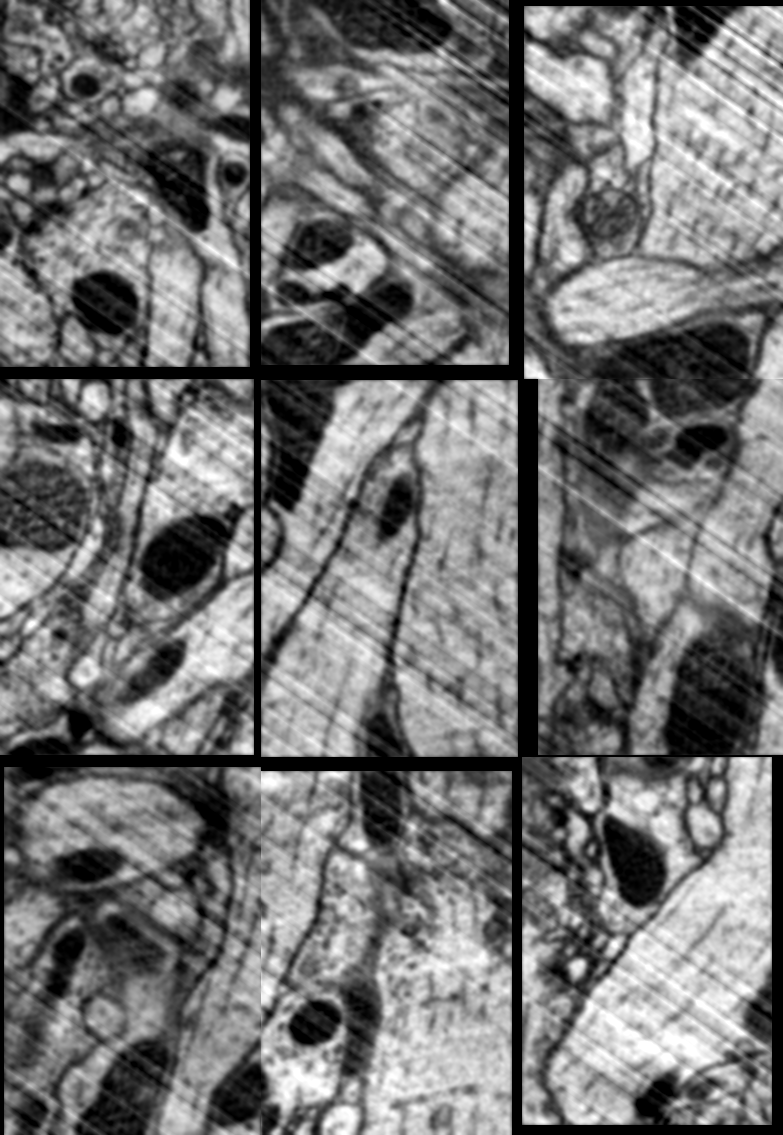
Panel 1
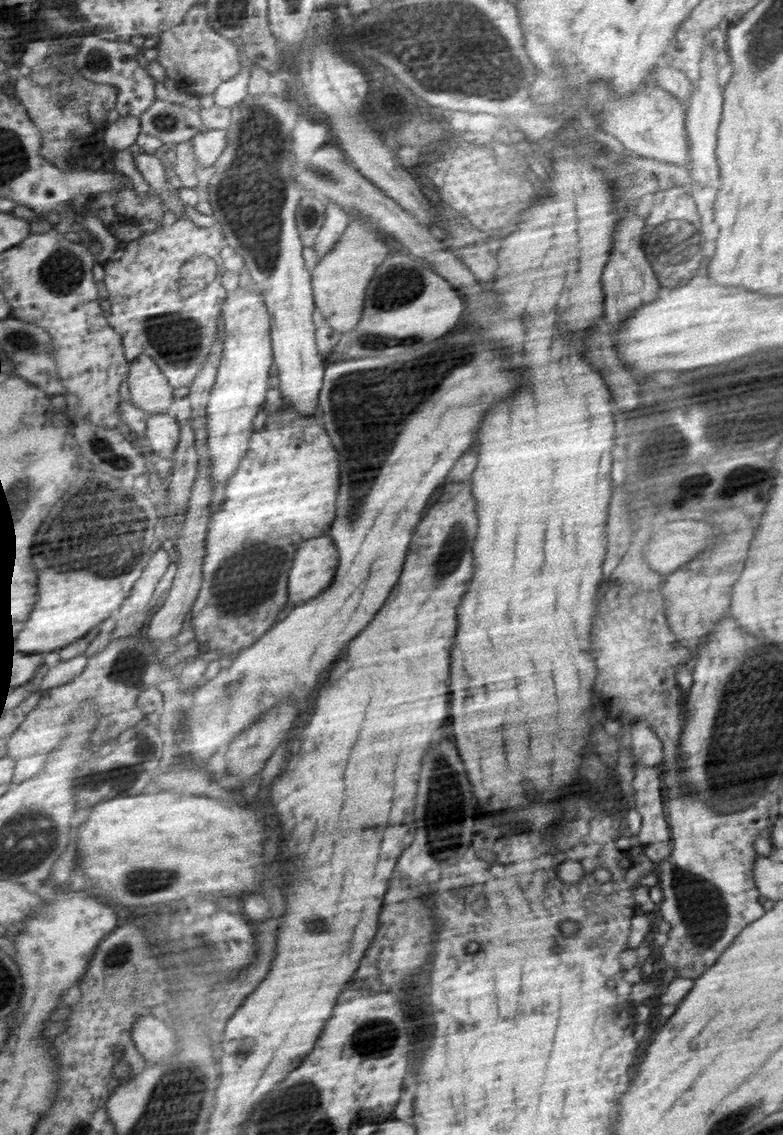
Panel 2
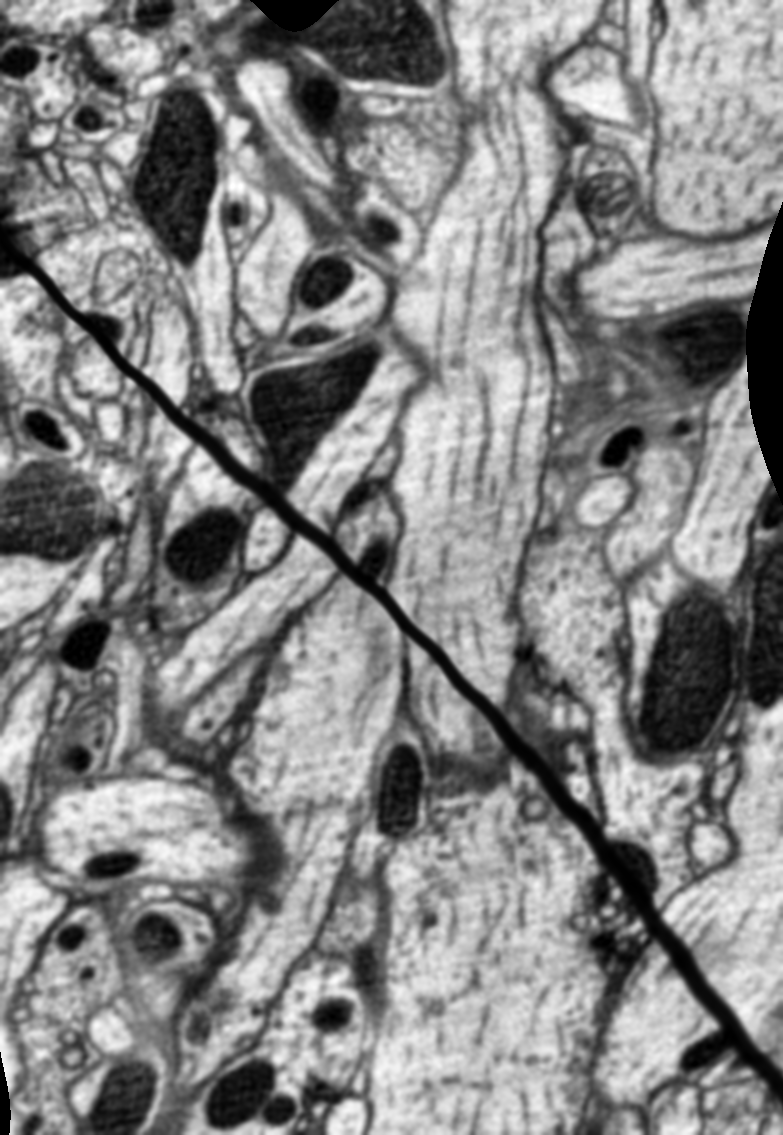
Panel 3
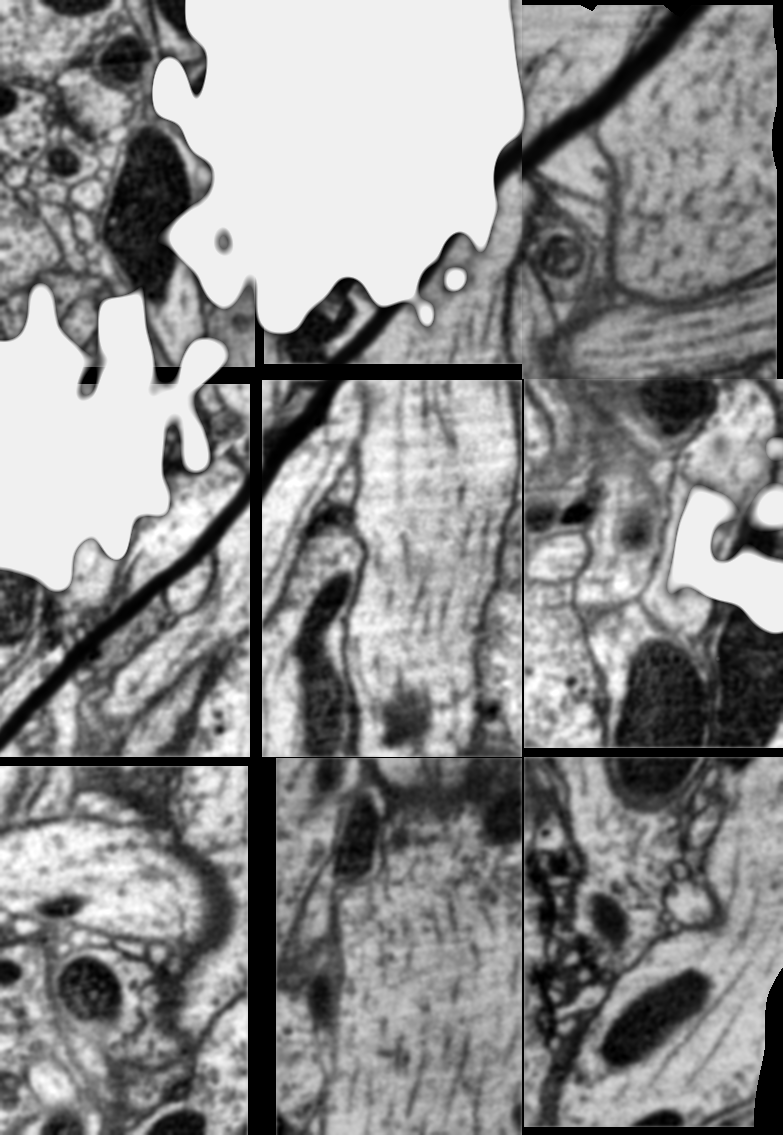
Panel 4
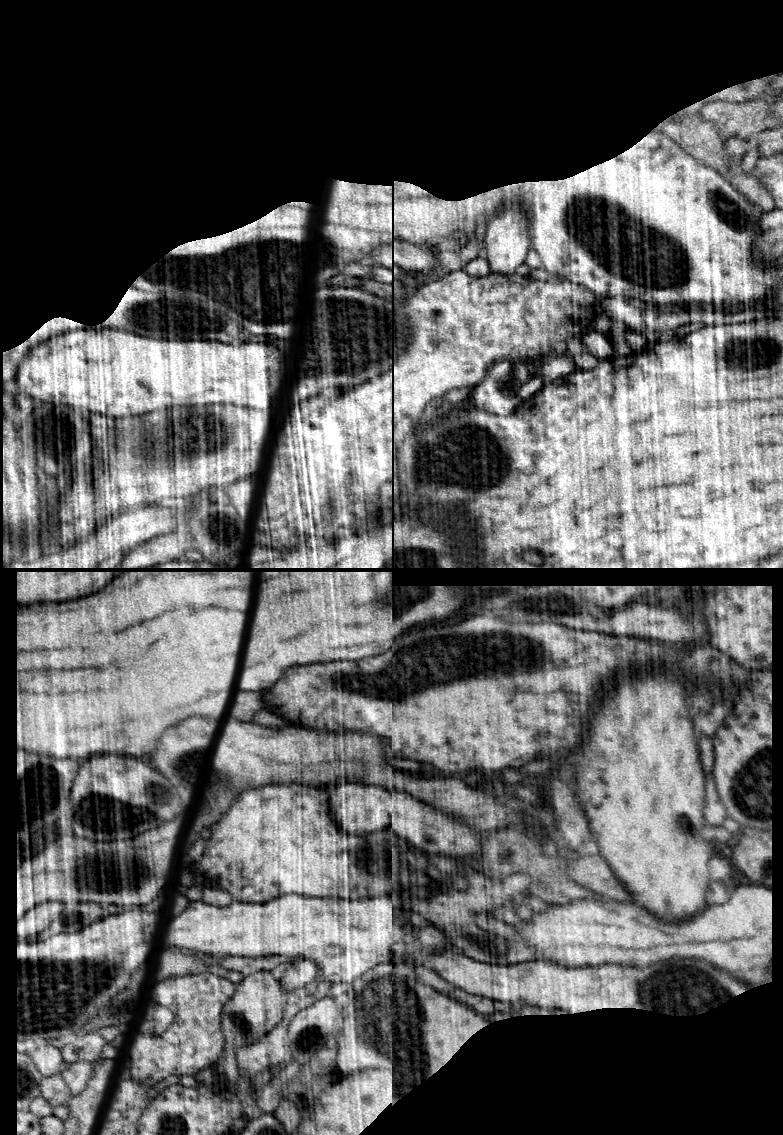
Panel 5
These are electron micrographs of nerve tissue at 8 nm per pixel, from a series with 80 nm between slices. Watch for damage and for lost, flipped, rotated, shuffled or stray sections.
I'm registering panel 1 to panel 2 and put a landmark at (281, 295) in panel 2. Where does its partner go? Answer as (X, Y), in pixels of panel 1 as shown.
(206, 254)

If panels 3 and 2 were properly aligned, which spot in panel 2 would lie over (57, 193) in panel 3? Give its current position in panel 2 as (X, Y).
(135, 192)

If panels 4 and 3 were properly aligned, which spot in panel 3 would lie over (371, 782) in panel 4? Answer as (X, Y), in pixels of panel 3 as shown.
(412, 736)

